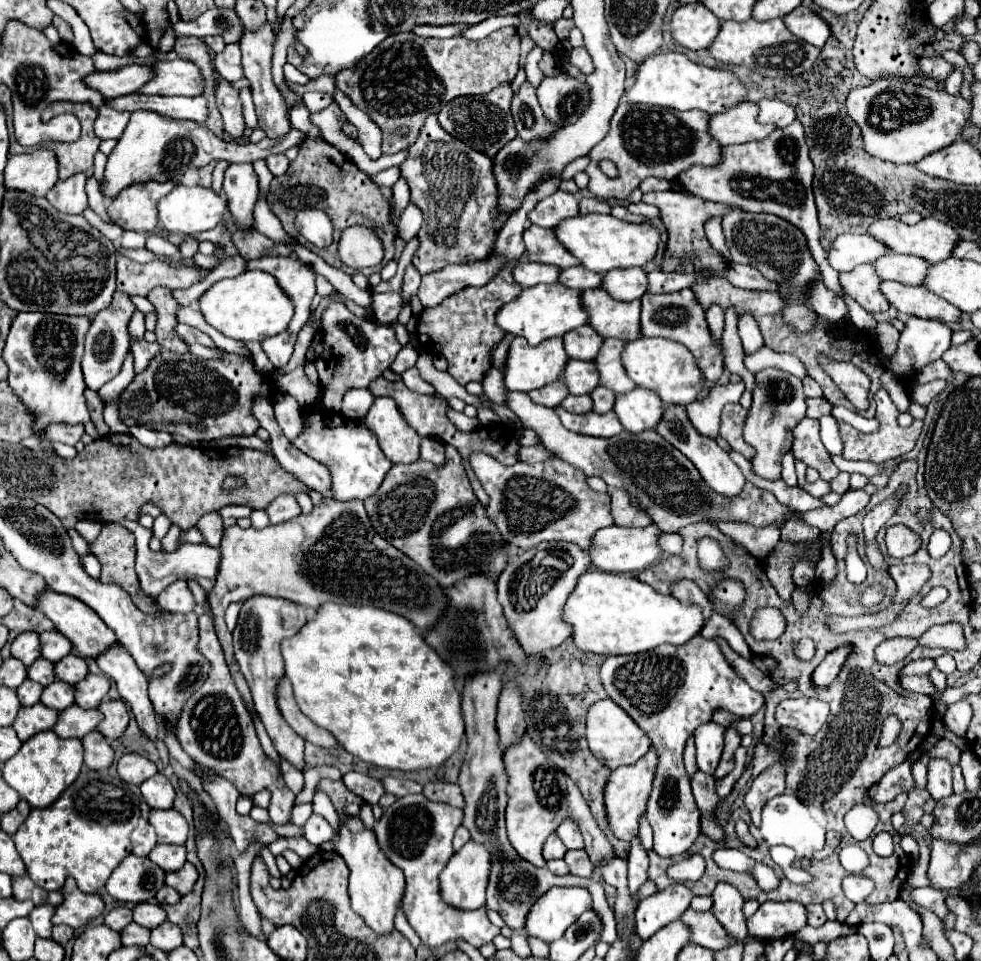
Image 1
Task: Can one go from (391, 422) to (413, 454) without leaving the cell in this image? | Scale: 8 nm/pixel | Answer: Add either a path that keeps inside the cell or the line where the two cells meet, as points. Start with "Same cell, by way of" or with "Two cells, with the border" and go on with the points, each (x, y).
Same cell, by way of (395, 441)

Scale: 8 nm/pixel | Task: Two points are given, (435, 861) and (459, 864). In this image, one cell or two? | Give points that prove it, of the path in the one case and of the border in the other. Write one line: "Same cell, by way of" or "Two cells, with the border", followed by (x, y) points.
Two cells, with the border (454, 851), (453, 856), (451, 856), (445, 869), (439, 876), (440, 895), (443, 902), (445, 902)

